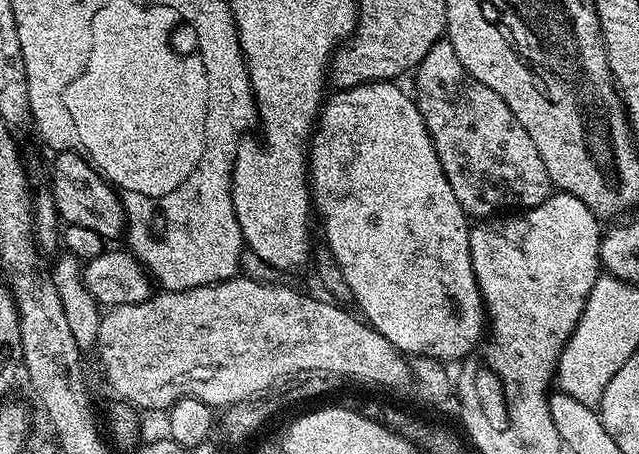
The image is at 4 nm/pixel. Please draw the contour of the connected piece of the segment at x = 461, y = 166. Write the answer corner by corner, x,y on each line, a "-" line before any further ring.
448,42
434,44
419,67
415,68
415,75
416,108
422,113
422,121
430,133
438,161
442,161
446,181
450,181
450,189
454,189
454,197
458,197
458,205
462,205
465,215
492,217
505,209
537,207
553,195
550,173
546,173
546,165
542,165
538,149
534,141
530,141
530,133
522,129
522,121
510,113
510,105
506,105
506,101
502,101
490,85
482,85
482,81
475,79
464,68
462,61
458,61
458,53
454,53

